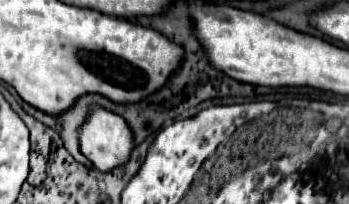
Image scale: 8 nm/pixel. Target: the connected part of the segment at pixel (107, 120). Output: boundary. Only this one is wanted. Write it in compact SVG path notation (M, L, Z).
M90 105L86 119L82 121L82 125L76 129L78 135L78 143L80 143L80 151L94 163L96 169L100 171L110 171L116 165L124 165L128 161L128 155L132 151L132 131L128 127L128 123L112 113L106 111L100 105Z

